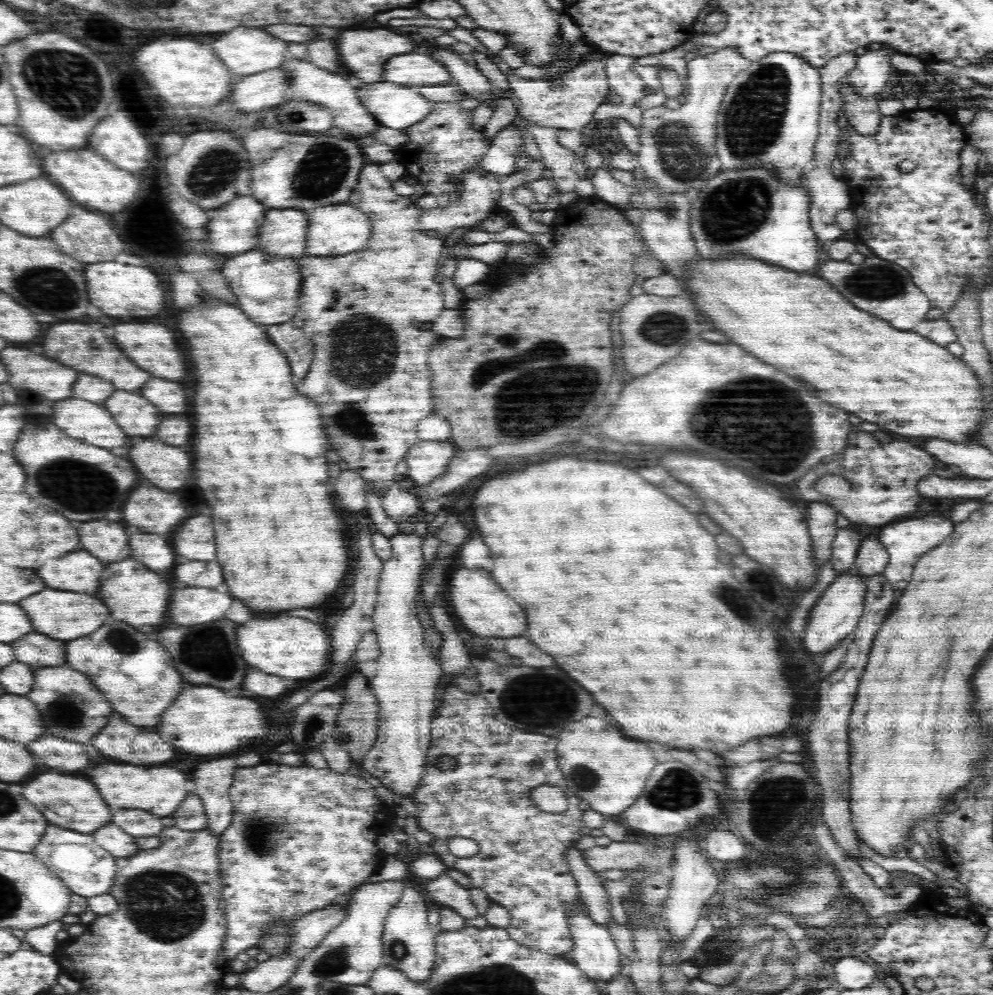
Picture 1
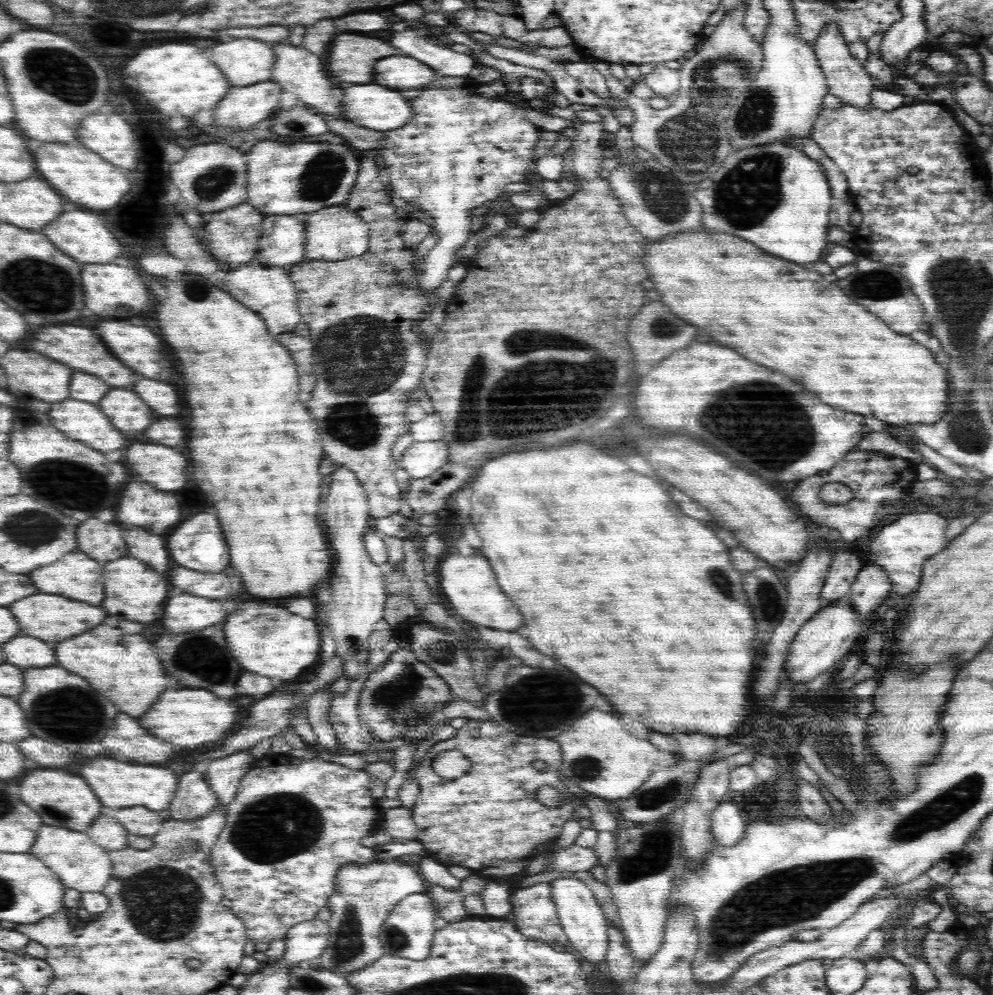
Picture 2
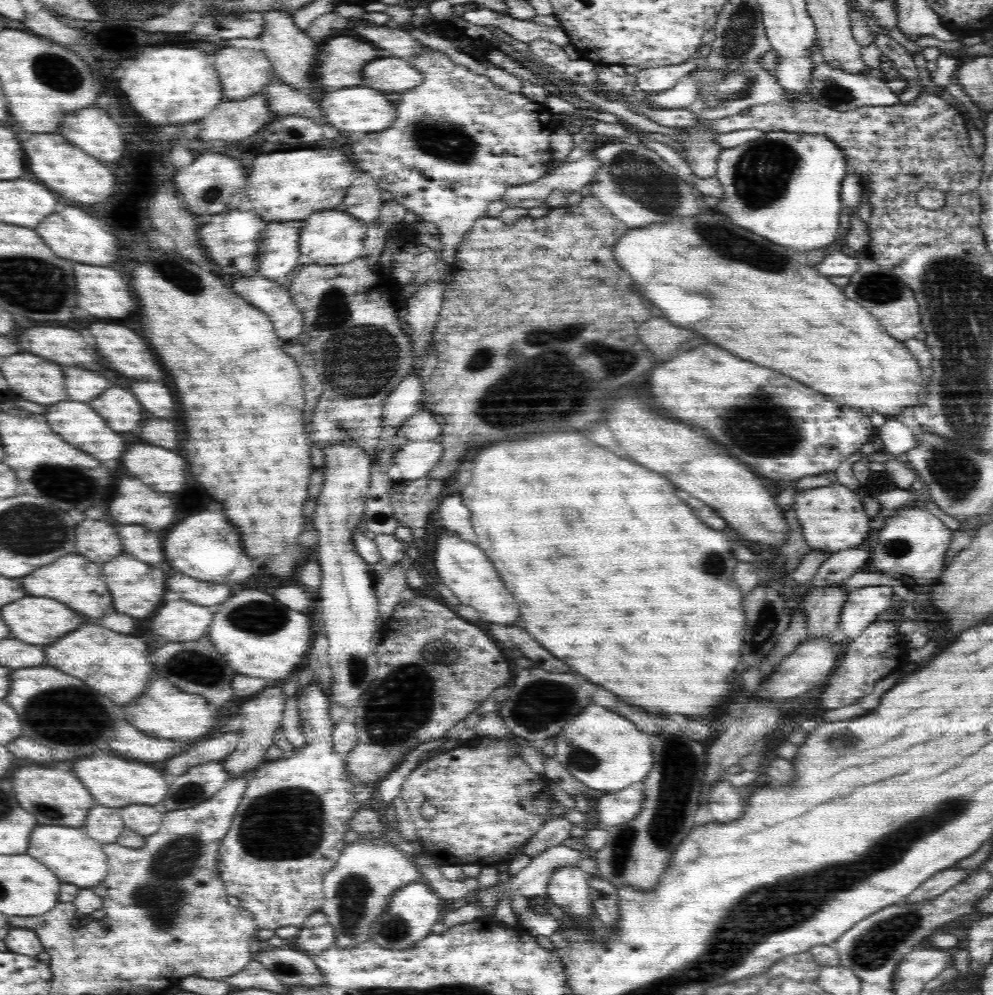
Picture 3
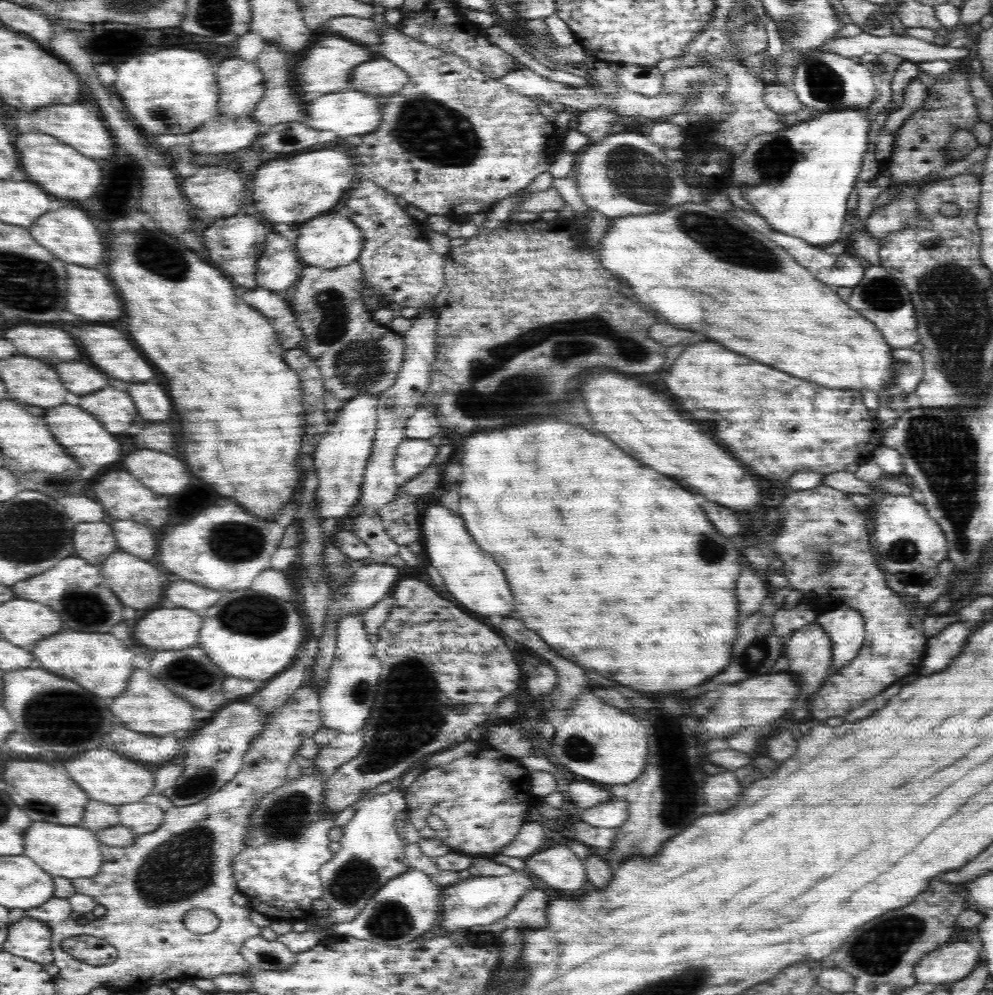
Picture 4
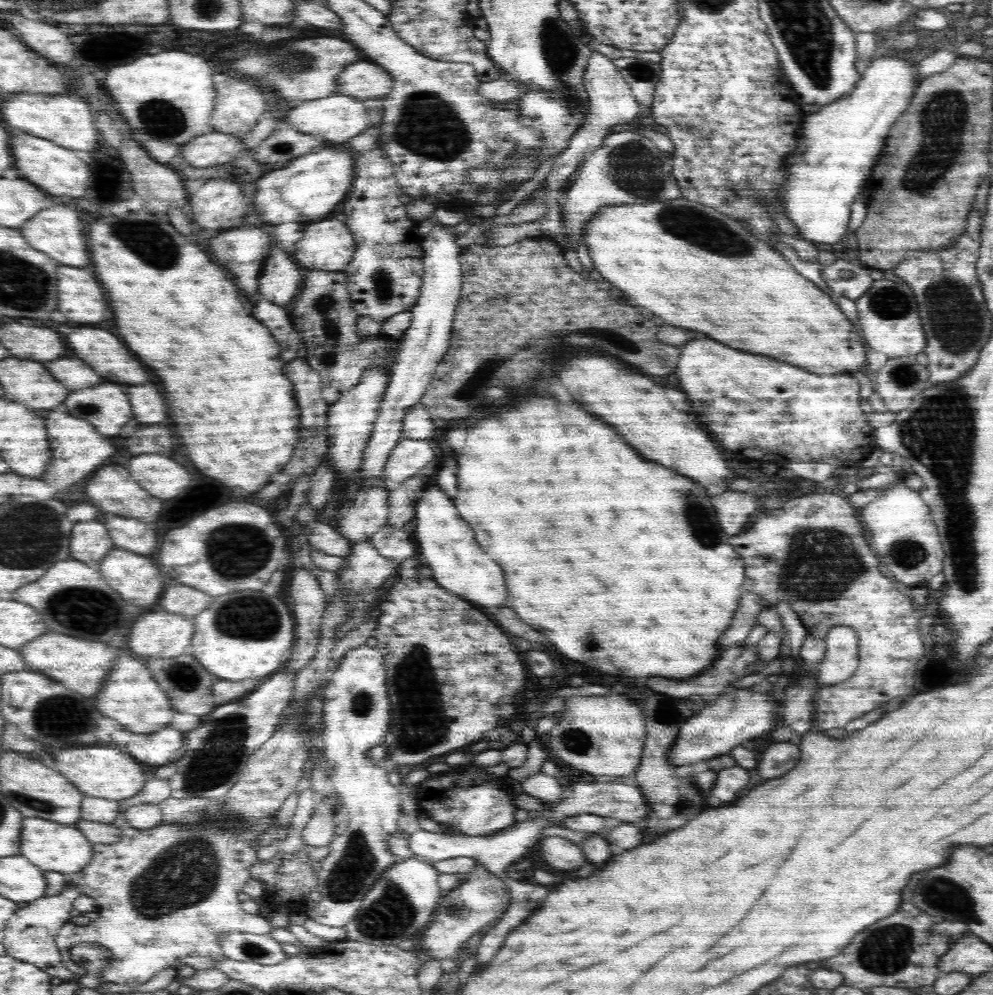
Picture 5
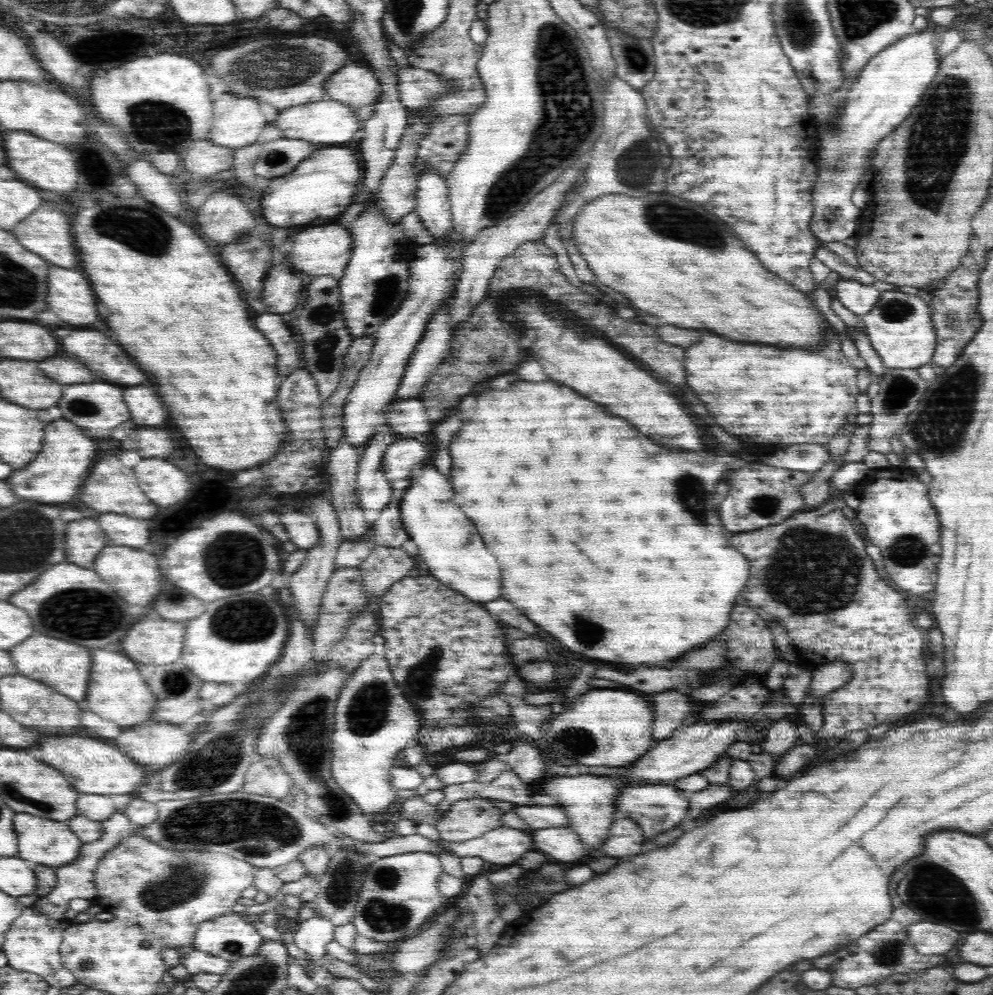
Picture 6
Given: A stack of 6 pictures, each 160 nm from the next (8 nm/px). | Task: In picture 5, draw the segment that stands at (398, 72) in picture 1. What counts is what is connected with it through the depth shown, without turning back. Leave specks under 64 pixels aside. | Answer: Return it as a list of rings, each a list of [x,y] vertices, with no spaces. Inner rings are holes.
[[[369,60],[353,62],[339,74],[336,92],[354,98],[384,97],[393,89],[393,75]]]

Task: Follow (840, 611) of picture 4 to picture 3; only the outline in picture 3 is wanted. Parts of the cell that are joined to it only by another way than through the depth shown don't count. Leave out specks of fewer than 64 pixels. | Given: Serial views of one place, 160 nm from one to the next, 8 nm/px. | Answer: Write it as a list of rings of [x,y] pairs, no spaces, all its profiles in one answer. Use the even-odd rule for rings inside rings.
[[[867,586],[848,593],[842,612],[840,613],[839,632],[845,637],[846,644],[858,638],[866,628],[876,621],[876,617],[892,606],[892,595],[895,594],[890,586]]]

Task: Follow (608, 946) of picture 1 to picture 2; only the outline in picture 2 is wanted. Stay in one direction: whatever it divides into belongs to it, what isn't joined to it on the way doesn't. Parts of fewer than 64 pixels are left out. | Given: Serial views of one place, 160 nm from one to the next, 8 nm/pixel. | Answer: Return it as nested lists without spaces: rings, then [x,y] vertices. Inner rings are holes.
[[[574,876],[556,878],[551,882],[551,897],[557,906],[557,915],[568,935],[569,944],[586,960],[599,964],[606,956],[607,924],[600,903],[596,900],[592,889]]]

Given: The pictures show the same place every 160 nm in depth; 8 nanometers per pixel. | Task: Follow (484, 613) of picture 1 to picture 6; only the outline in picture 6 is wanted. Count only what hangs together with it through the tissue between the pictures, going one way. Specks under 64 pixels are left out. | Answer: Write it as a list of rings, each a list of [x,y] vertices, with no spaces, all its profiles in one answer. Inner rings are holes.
[[[430,464],[422,466],[418,476],[410,476],[411,483],[400,497],[402,525],[417,544],[419,555],[434,578],[481,604],[496,600],[500,596],[500,566],[484,546],[474,524],[454,506],[454,492],[448,478]]]

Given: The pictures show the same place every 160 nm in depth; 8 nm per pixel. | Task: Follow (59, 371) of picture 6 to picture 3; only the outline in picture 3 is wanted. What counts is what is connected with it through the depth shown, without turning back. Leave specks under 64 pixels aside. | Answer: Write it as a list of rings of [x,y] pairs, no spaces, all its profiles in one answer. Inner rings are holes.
[[[66,366],[66,390],[70,400],[88,402],[102,394],[102,390],[106,388],[110,388],[110,380],[102,374],[76,366]]]

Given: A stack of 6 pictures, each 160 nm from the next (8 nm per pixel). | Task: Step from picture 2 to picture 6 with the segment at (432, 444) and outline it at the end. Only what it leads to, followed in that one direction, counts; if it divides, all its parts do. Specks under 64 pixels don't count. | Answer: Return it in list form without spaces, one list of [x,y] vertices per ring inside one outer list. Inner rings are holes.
[[[401,437],[389,444],[382,461],[382,472],[391,482],[410,478],[413,468],[429,462],[426,446],[414,438]]]

